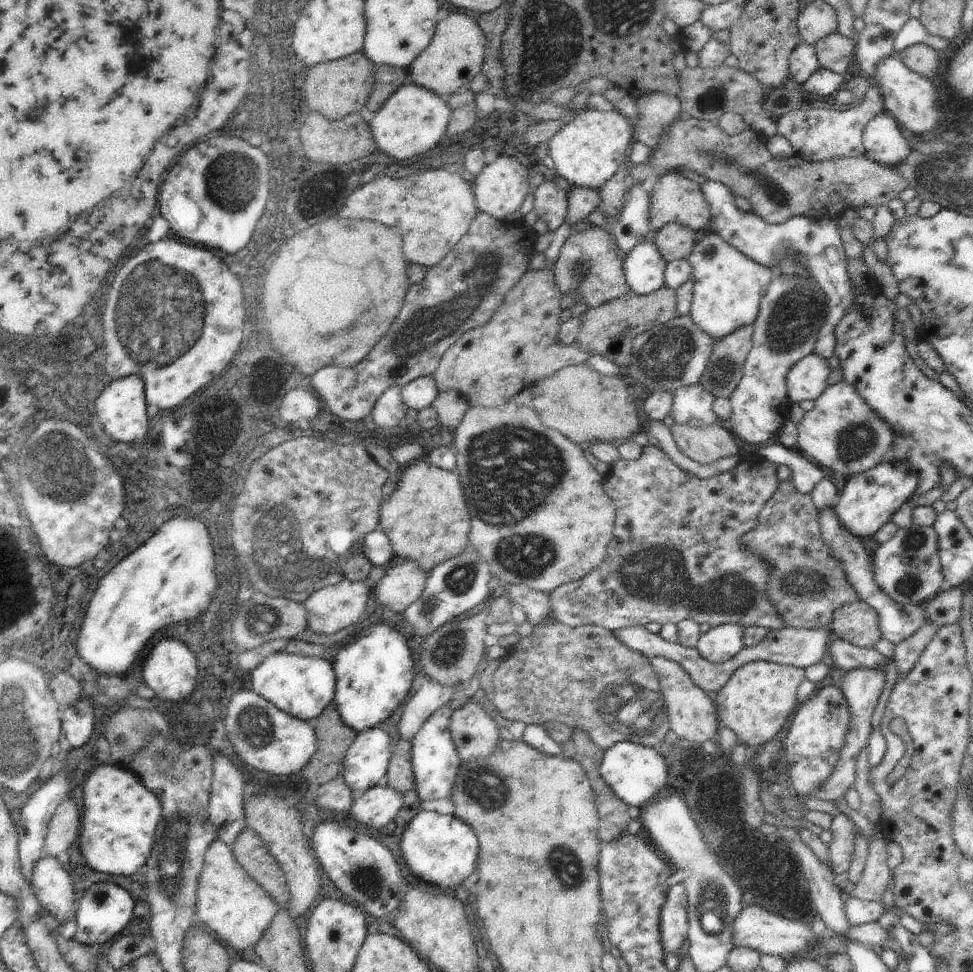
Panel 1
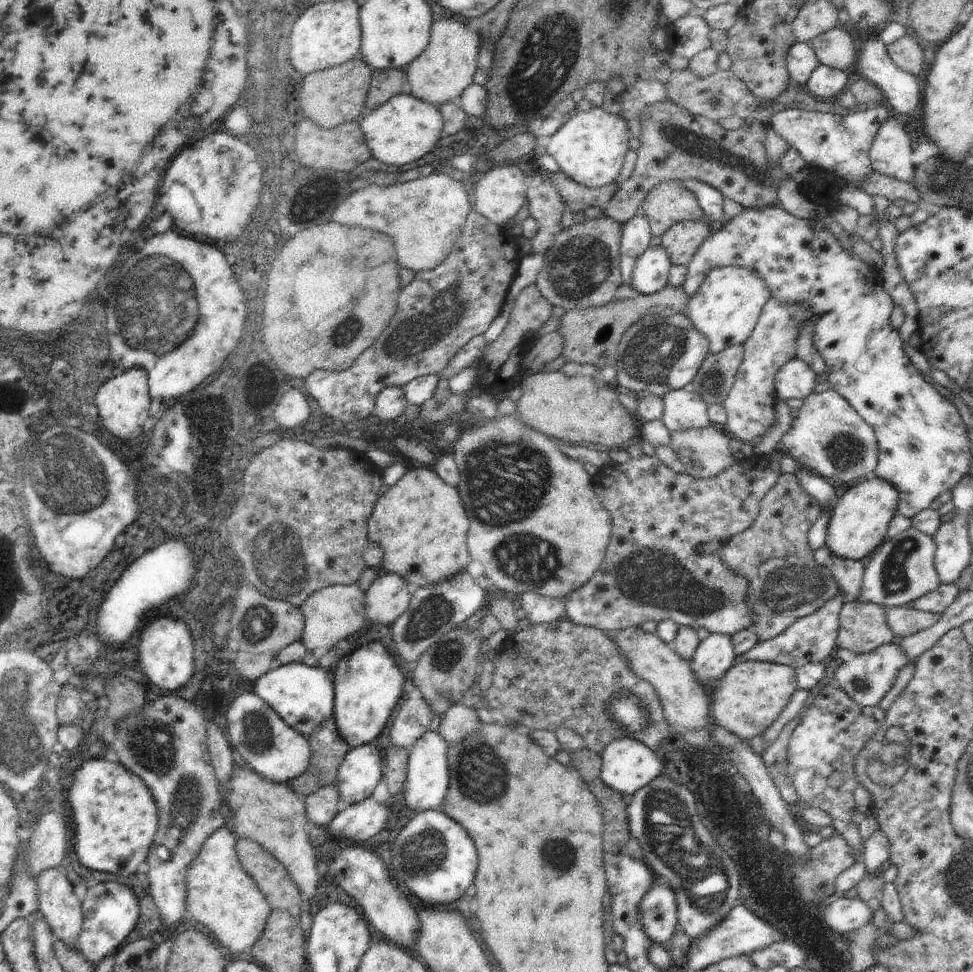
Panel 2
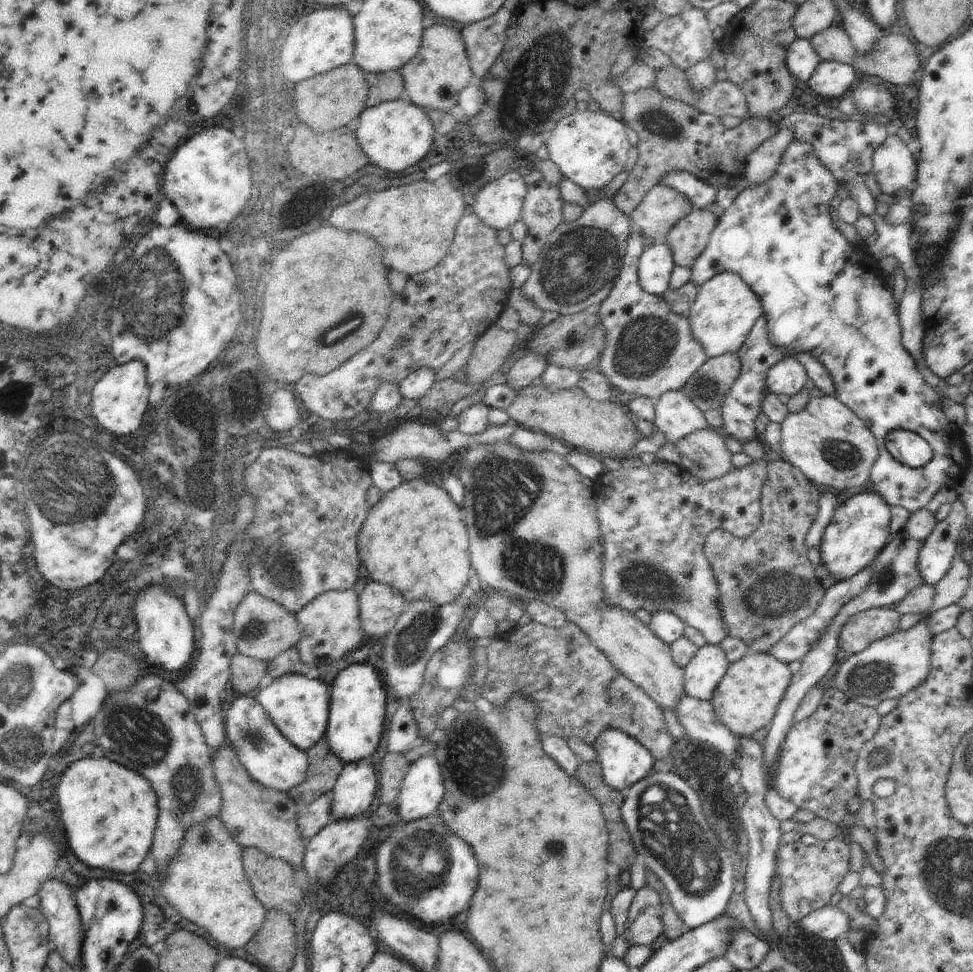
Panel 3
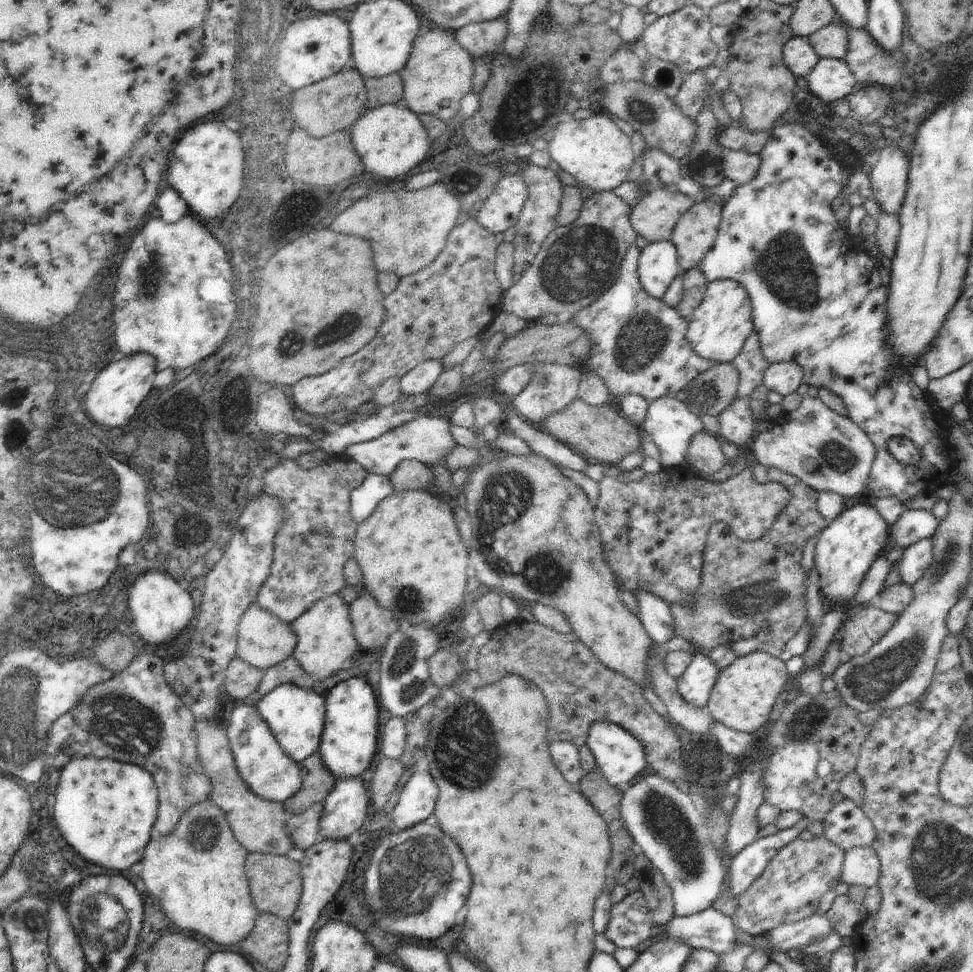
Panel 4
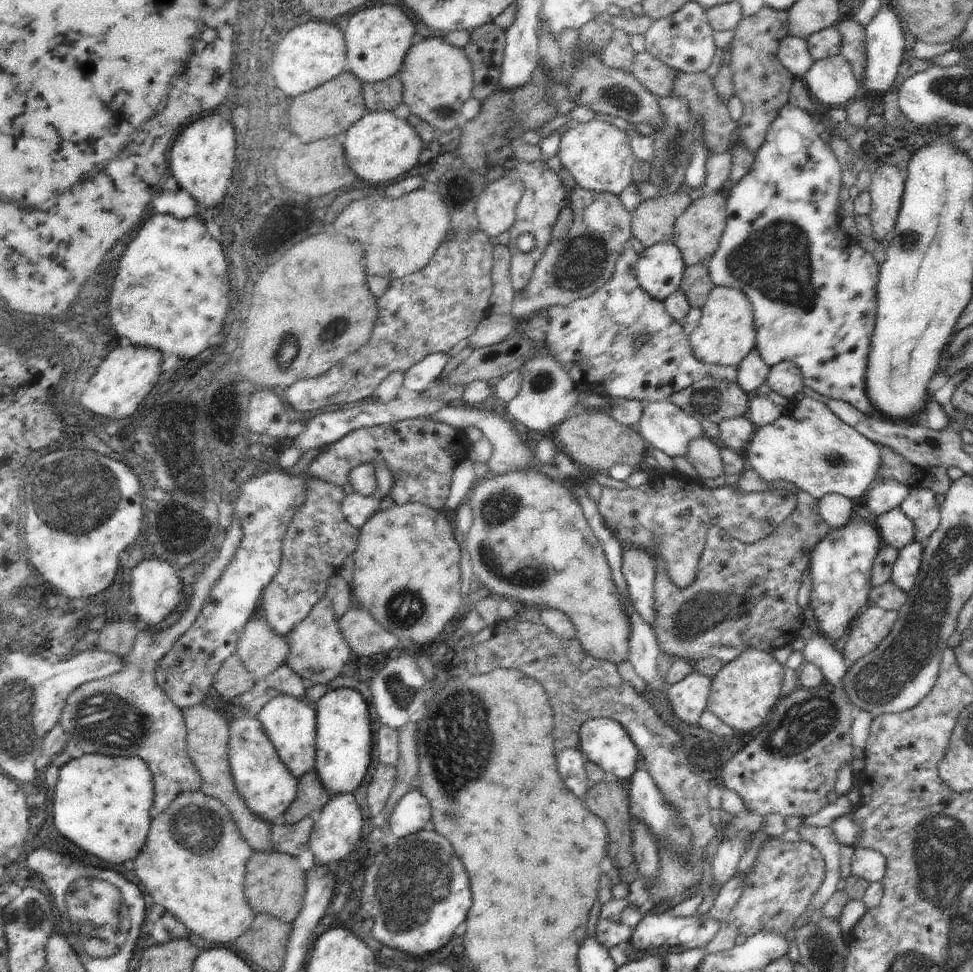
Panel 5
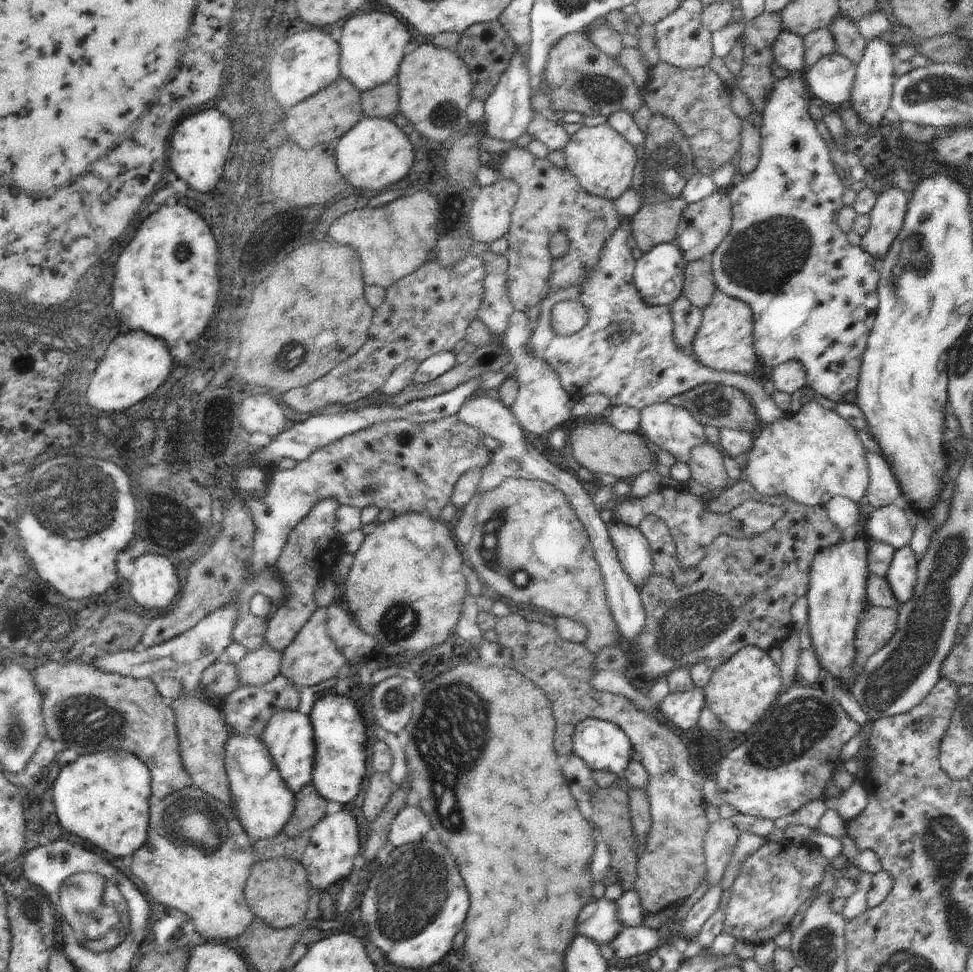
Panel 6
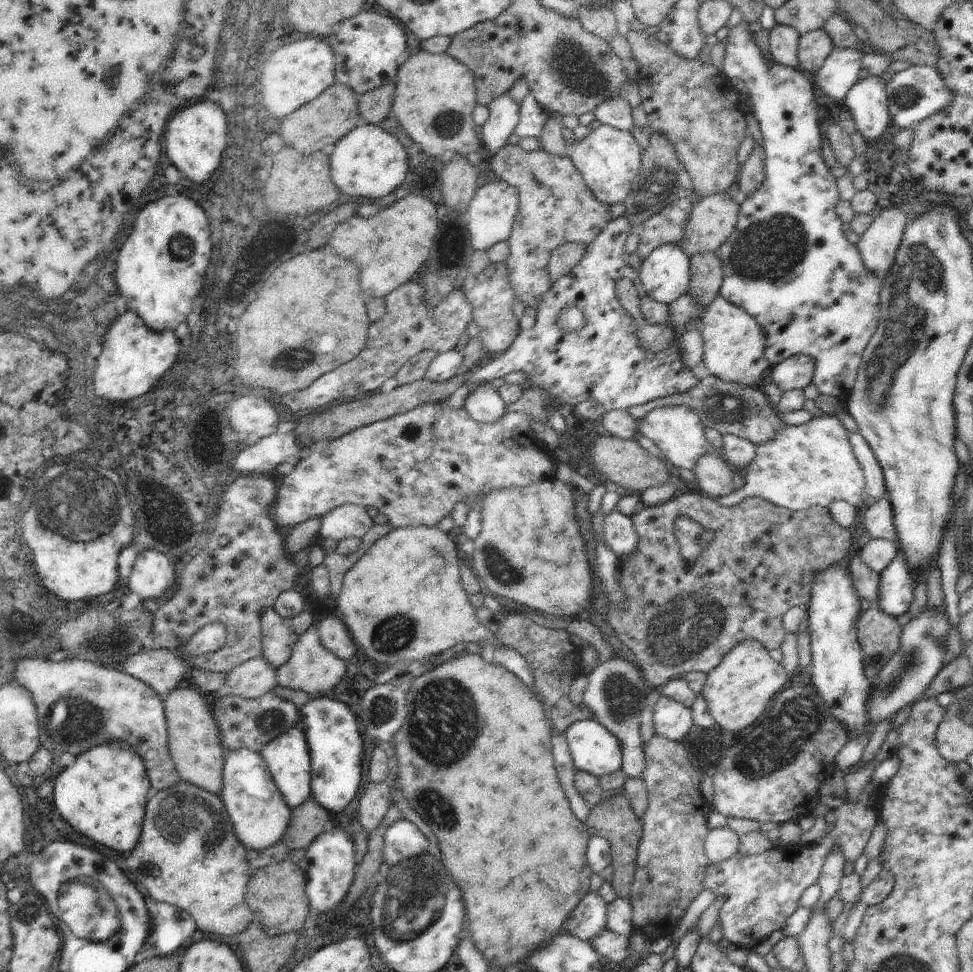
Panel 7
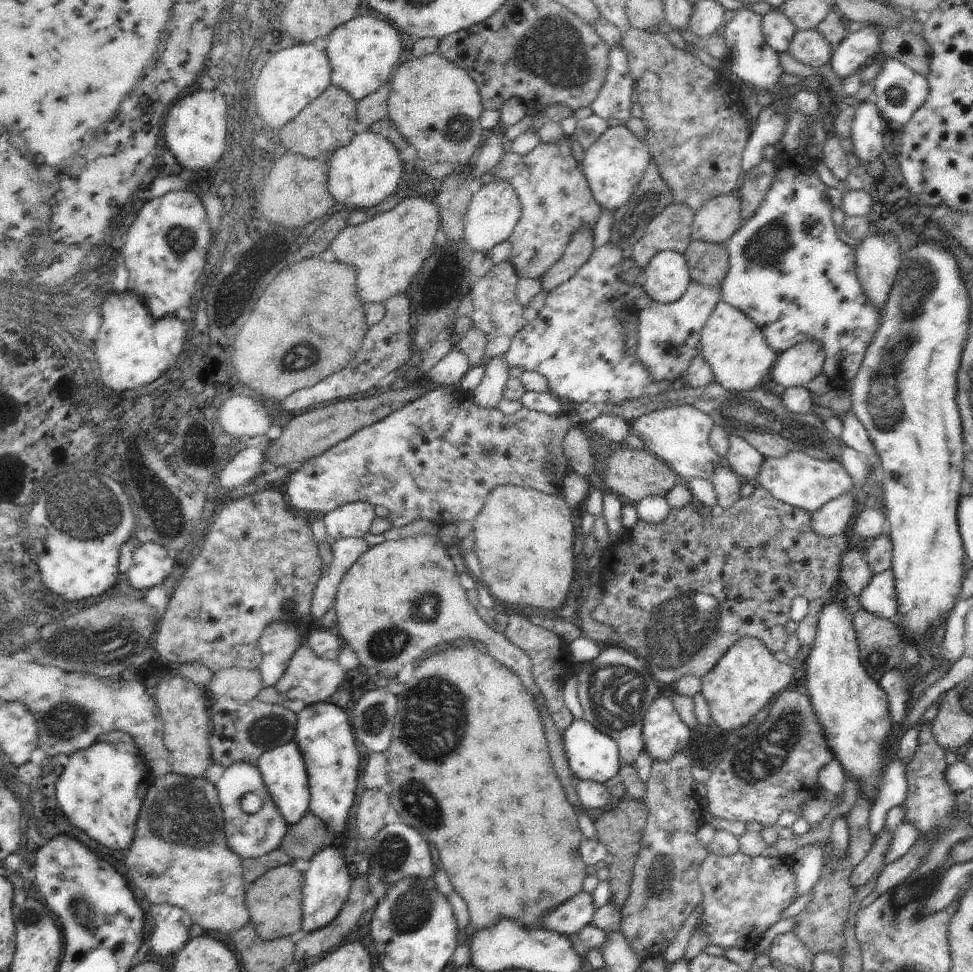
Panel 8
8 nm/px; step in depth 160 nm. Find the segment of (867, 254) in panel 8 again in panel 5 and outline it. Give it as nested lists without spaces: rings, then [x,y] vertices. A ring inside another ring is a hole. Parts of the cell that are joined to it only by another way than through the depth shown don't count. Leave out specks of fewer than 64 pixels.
[[[882,165],[871,178],[872,238],[882,242],[895,229],[905,189],[904,176],[895,165]]]

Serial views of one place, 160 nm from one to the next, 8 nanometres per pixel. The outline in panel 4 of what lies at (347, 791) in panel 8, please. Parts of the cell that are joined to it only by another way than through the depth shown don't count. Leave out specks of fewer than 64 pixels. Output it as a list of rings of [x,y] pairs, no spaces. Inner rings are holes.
[[[362,676],[338,683],[326,693],[326,718],[318,751],[324,766],[337,780],[369,776],[370,764],[378,748],[378,712],[381,708],[376,702],[374,690]]]

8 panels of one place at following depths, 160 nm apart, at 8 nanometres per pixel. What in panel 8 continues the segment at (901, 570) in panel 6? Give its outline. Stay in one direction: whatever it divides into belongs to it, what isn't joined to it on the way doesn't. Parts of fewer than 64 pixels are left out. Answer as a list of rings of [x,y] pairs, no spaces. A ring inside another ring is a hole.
[[[893,570],[875,573],[859,596],[861,608],[889,619],[897,613],[897,592]]]

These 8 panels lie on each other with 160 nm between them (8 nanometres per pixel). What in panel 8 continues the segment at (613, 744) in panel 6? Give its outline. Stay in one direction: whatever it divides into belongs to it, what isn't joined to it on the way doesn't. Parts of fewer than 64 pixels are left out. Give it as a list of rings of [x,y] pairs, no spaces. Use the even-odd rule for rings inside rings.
[[[574,719],[572,724],[562,733],[567,765],[580,780],[588,779],[604,783],[617,774],[622,762],[619,759],[618,743],[614,739],[602,734],[584,719]]]

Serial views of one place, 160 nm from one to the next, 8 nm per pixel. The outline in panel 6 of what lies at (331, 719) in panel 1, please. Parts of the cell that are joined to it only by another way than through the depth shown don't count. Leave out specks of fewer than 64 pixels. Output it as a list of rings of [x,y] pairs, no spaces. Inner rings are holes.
[[[308,783],[295,794],[295,807],[282,832],[288,838],[300,836],[306,829],[313,829],[326,816],[328,801],[320,796],[314,785]]]

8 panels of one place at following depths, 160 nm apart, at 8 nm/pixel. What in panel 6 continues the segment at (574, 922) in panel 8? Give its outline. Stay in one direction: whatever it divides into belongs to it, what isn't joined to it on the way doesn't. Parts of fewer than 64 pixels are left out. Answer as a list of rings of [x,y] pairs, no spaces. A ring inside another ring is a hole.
[[[605,896],[601,899],[593,898],[588,906],[578,914],[578,932],[598,943],[609,942],[624,928],[617,917],[617,901],[608,900]]]

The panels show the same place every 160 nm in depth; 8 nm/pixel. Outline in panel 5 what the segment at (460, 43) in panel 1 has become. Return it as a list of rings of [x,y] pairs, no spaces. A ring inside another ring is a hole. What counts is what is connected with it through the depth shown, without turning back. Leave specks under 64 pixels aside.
[[[428,37],[410,47],[397,75],[404,85],[403,102],[410,108],[411,115],[431,124],[439,134],[458,127],[463,104],[474,88],[472,65],[462,47]]]

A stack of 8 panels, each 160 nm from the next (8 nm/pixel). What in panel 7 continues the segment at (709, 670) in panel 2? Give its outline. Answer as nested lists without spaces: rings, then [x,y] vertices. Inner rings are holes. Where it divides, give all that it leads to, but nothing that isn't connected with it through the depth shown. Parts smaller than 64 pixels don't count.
[[[661,695],[653,708],[653,726],[656,735],[681,742],[693,725],[692,709],[681,702]]]

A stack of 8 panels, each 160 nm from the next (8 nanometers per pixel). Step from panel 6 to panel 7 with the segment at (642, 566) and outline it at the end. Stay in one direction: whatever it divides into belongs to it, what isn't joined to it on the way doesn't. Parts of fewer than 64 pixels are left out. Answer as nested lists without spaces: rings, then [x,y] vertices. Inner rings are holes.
[[[613,510],[609,515],[605,516],[603,525],[603,535],[605,544],[612,552],[624,562],[638,544],[638,533],[633,526],[632,519],[628,515]]]

